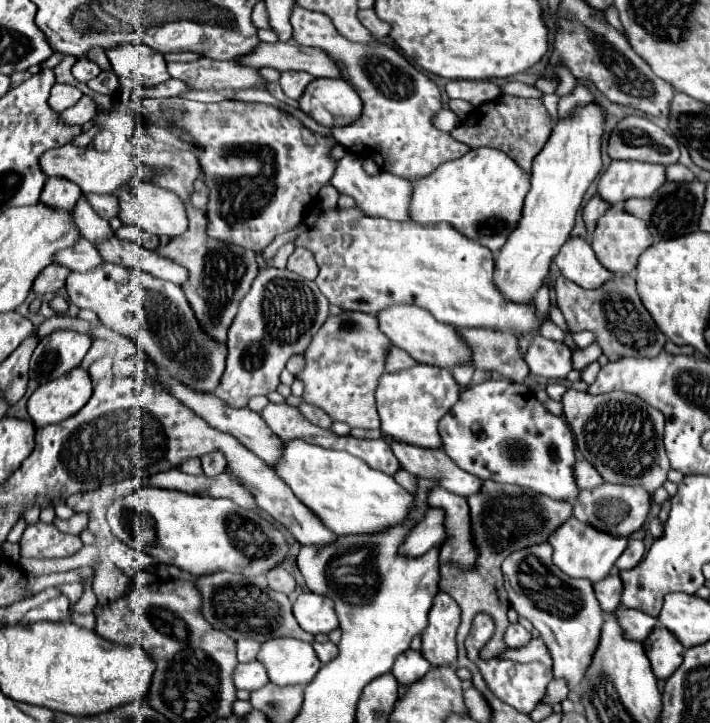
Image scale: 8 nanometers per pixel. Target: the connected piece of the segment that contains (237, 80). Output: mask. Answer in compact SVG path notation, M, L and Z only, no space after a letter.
M199 57L197 61L191 61L191 63L169 63L167 67L169 67L169 75L173 79L183 81L191 89L215 89L215 91L221 91L221 89L249 89L249 87L263 89L267 85L267 79L263 79L259 75L259 69L241 65L241 63L237 63L236 59L227 61L227 59Z

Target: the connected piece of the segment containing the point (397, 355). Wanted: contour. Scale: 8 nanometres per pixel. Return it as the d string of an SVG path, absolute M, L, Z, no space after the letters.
M393 347L389 353L391 353L391 355L387 357L387 371L389 371L389 373L405 371L405 369L411 369L411 367L417 365L417 361L415 361L411 355L407 355L405 351L401 351L401 349L397 349L397 347Z

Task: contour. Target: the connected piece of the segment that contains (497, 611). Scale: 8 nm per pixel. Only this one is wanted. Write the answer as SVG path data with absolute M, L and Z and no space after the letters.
M485 481L485 491L481 491L481 495L471 495L467 501L471 507L473 535L481 547L479 557L477 557L477 567L473 571L457 571L457 567L441 567L439 589L449 593L461 607L461 625L457 631L457 647L459 647L457 667L469 669L473 673L475 687L485 689L485 683L477 667L469 661L465 653L465 645L463 645L465 637L469 635L473 617L477 613L485 613L495 621L495 633L483 648L482 658L491 659L500 656L506 648L503 635L509 625L507 621L509 601L505 599L505 587L503 587L503 575L501 575L503 559L521 547L529 547L533 543L545 543L549 533L555 531L561 523L565 523L565 519L569 519L573 511L569 511L569 503L557 503L555 499L549 499L545 495L525 491L525 487L499 485L493 481Z

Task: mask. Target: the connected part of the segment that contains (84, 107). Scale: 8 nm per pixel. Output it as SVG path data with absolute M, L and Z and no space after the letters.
M83 95L77 105L73 105L71 109L65 109L65 111L61 113L61 119L65 119L65 121L71 119L71 123L85 125L87 121L91 121L91 119L95 117L95 113L97 113L97 103L95 103L95 99L89 97L89 95Z

